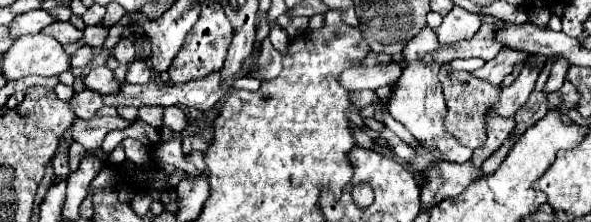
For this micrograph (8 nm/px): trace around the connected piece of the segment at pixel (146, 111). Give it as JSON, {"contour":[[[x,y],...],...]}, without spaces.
{"contour":[[[141,106],[139,119],[159,130],[163,126],[163,109],[161,106]]]}

